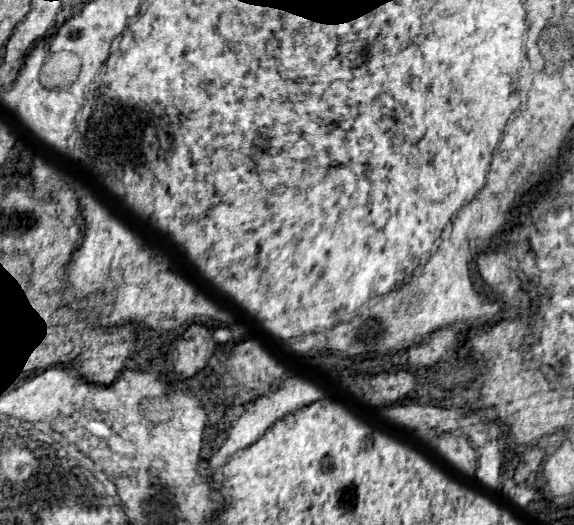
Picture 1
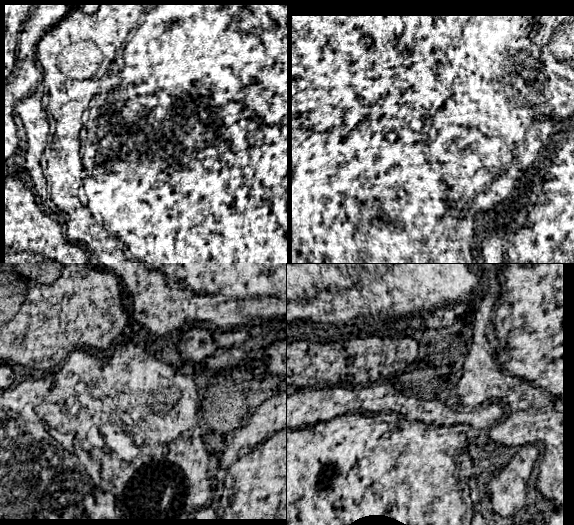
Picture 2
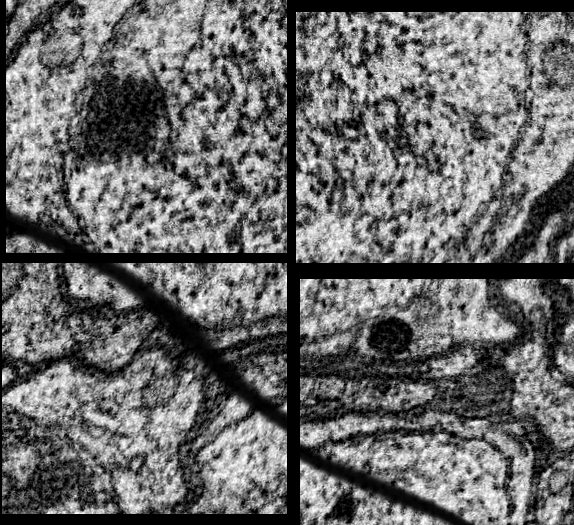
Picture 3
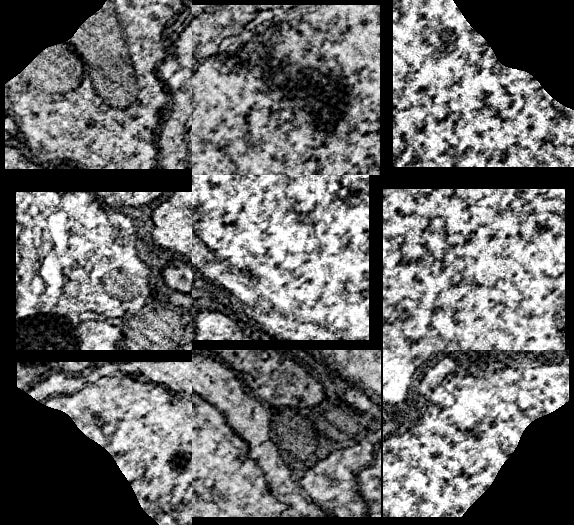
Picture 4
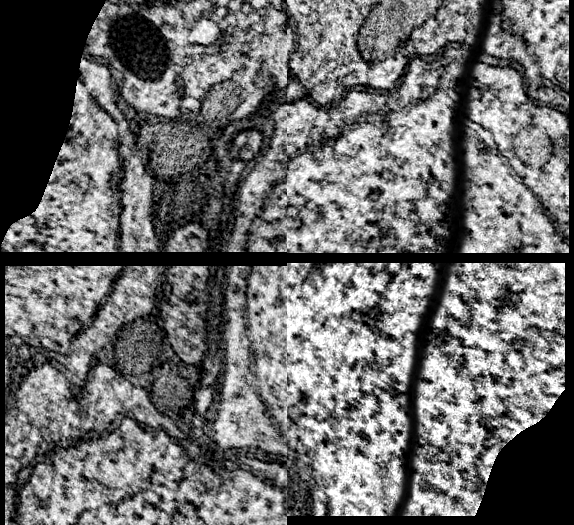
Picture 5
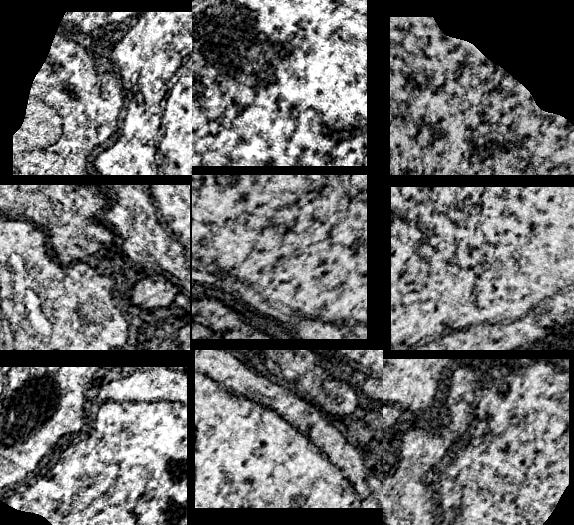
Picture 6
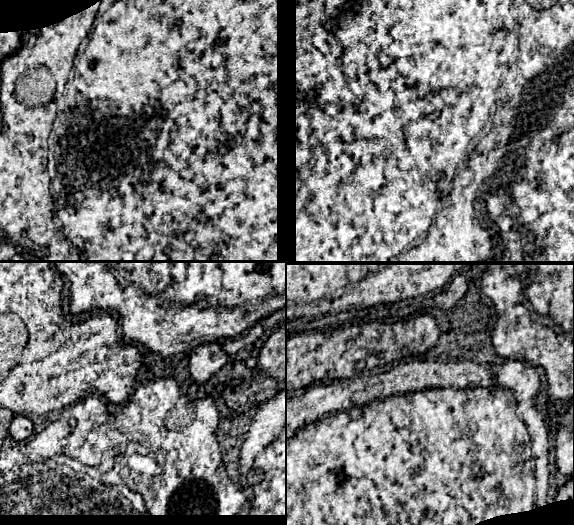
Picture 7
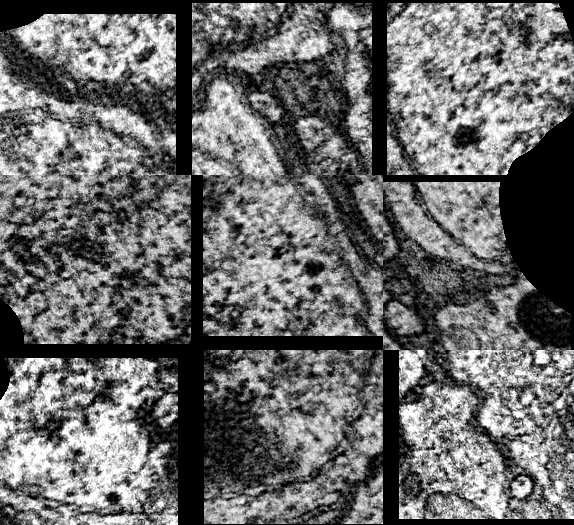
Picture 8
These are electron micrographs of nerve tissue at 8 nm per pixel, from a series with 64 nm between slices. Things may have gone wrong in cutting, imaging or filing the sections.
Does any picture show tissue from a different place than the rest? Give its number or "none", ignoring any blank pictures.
none

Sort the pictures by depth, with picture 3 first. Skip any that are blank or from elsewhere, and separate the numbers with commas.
3, 1, 6, 7, 8, 2, 4, 5

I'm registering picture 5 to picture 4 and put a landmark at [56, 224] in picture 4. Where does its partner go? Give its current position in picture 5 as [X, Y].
[256, 17]

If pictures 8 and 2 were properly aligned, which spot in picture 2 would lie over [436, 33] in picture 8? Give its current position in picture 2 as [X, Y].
[434, 470]

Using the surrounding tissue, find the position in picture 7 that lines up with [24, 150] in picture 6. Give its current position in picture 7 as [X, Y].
[9, 363]

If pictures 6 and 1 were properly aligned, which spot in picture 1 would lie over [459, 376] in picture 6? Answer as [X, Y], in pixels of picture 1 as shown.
[483, 262]

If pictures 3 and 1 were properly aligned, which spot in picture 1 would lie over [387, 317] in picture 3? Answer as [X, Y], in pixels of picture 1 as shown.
[365, 311]

